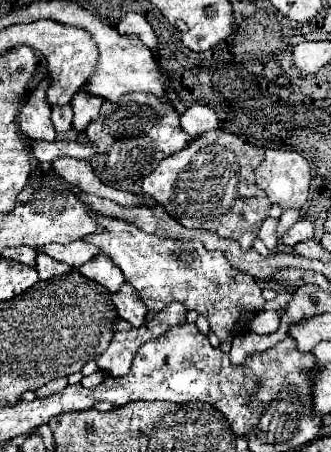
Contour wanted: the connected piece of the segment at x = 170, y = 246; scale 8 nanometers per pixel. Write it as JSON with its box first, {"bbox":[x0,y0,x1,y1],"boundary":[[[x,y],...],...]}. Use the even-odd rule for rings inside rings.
{"bbox":[85,217,265,341],"boundary":[[[93,217],[105,227],[105,231],[85,237],[85,241],[101,247],[101,251],[113,259],[113,263],[123,271],[127,283],[141,293],[147,309],[161,311],[169,303],[179,301],[187,309],[195,309],[197,313],[205,315],[211,331],[221,341],[231,341],[239,331],[247,329],[247,325],[241,325],[241,313],[249,315],[247,319],[251,319],[263,311],[265,299],[259,283],[247,273],[235,269],[225,259],[223,251],[207,251],[199,241],[177,241],[149,235],[137,229],[133,223],[113,217]]]}

